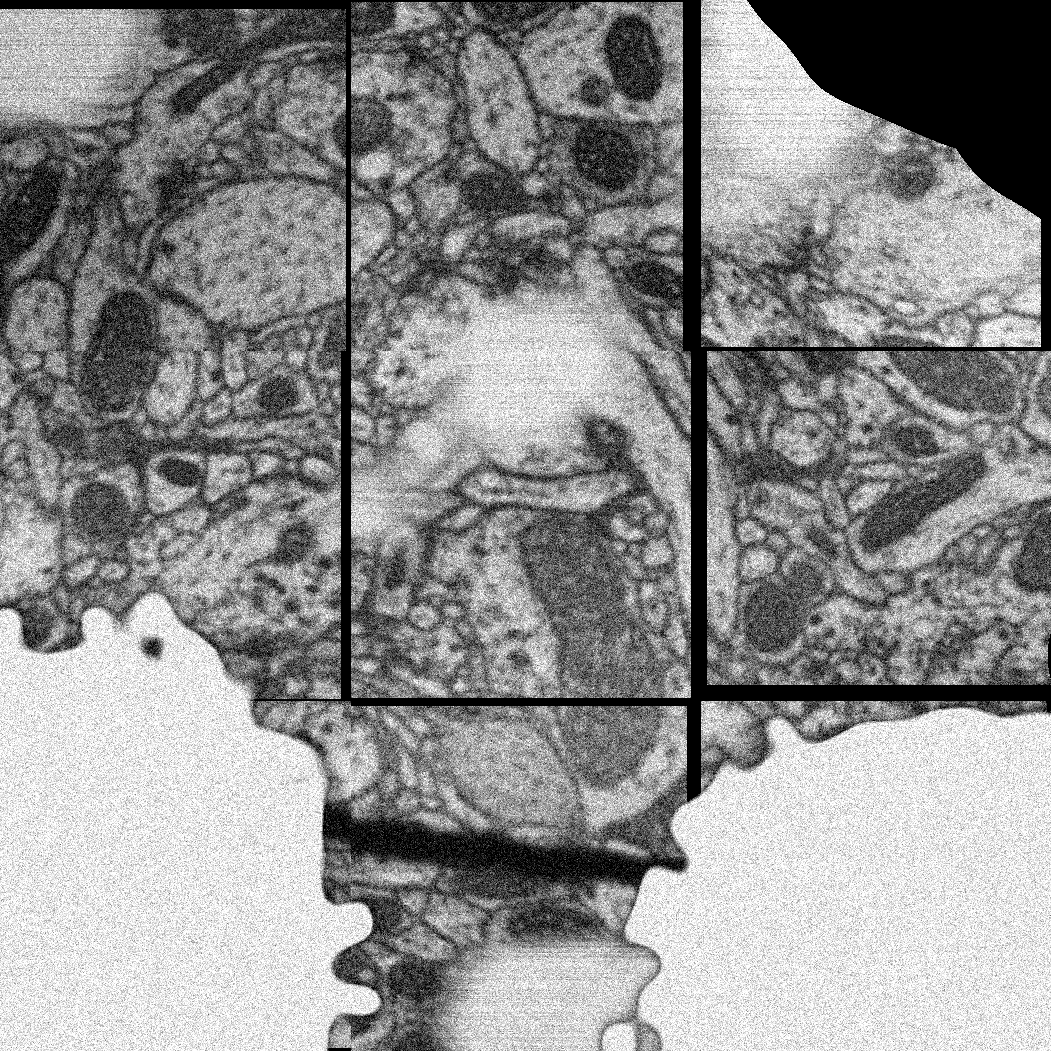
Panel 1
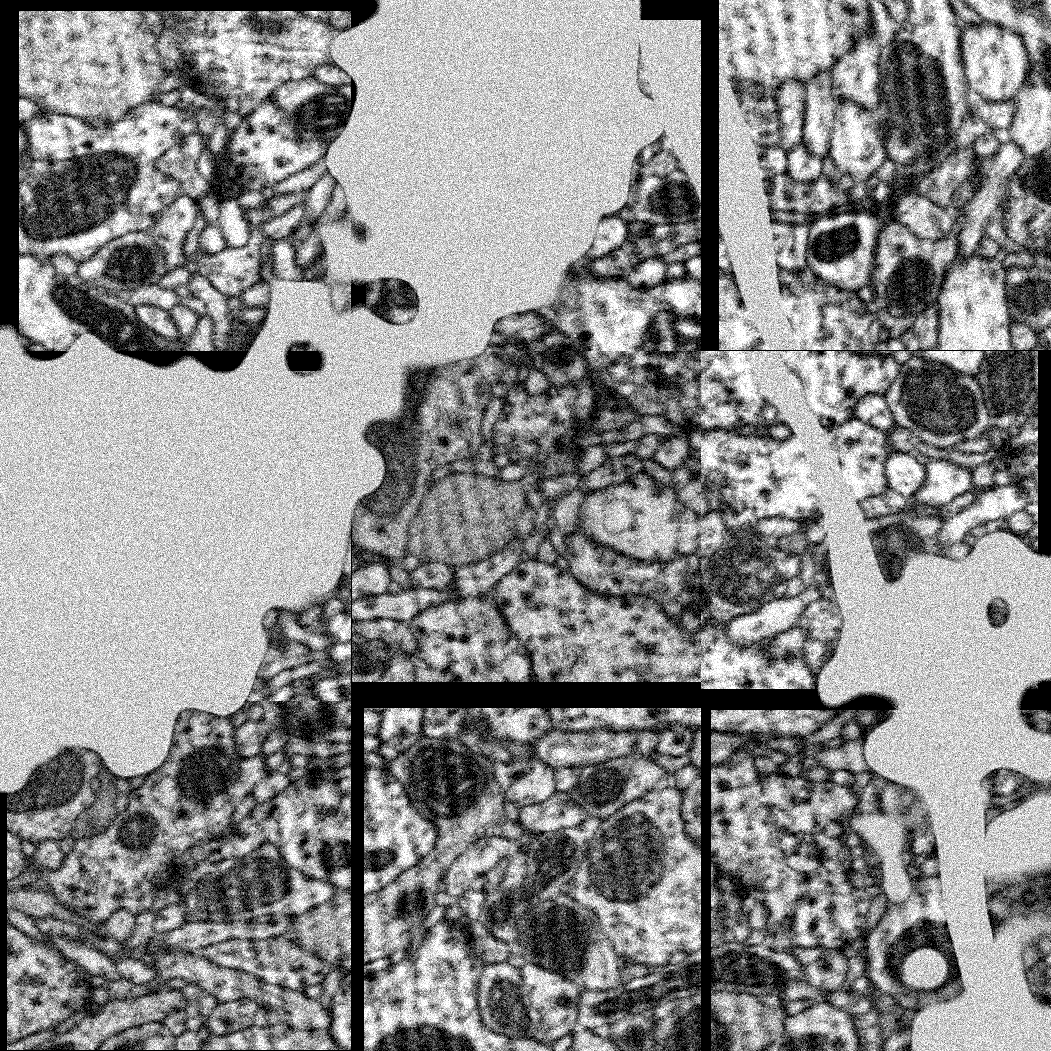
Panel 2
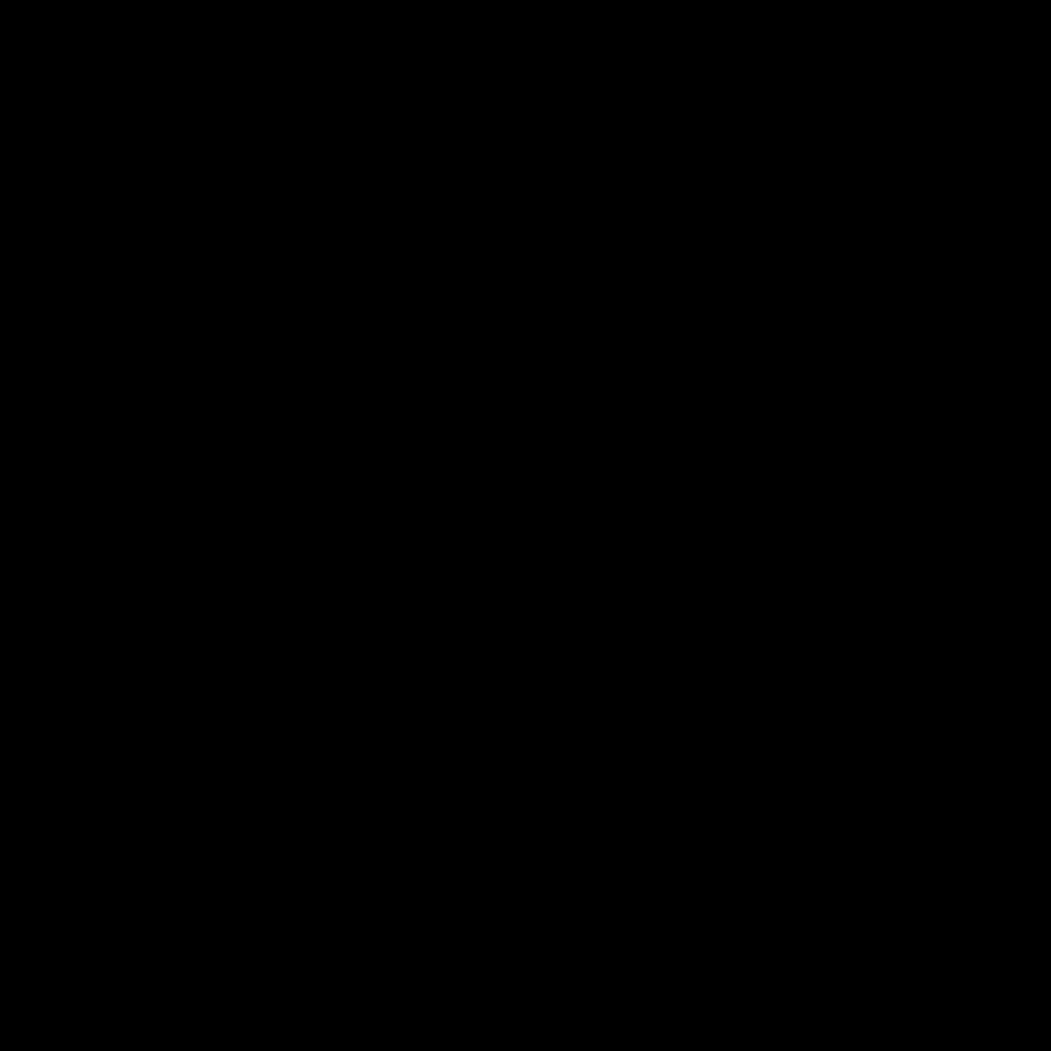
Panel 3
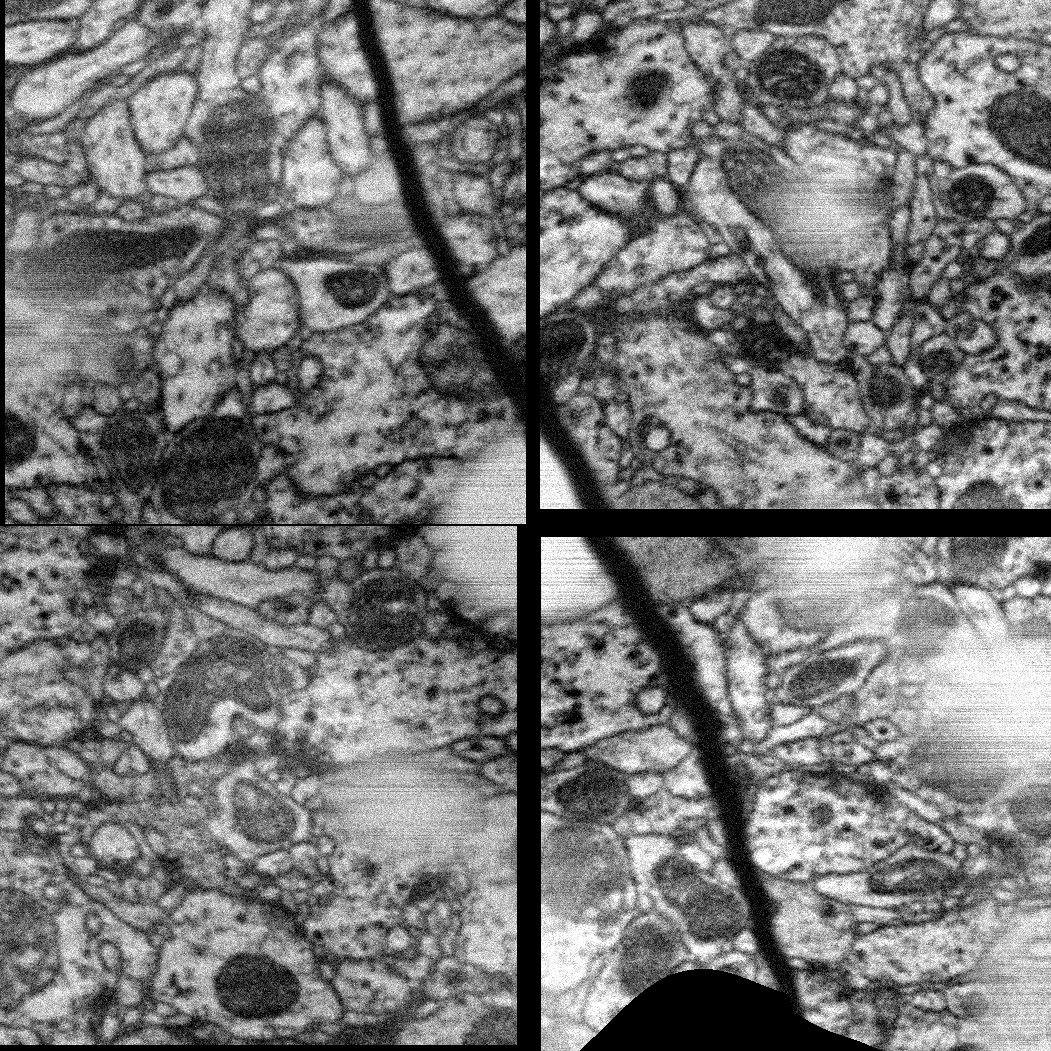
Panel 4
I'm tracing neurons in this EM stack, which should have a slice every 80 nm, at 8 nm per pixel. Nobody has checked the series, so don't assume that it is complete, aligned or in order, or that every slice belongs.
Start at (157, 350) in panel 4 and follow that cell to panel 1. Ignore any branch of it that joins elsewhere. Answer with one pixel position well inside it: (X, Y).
(22, 564)

